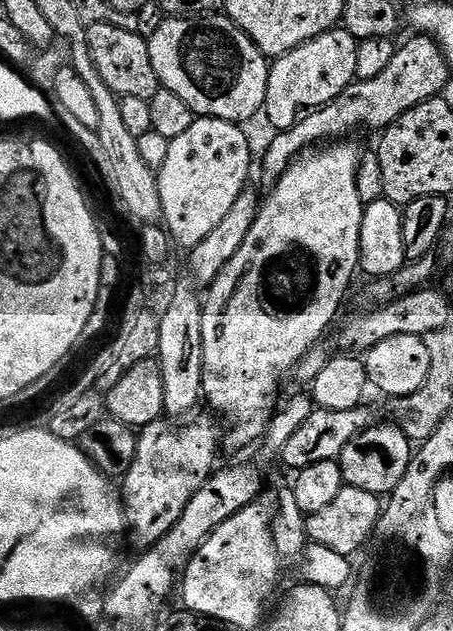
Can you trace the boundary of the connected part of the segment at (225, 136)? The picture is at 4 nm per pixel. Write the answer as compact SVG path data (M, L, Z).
M198 117L183 132L183 136L171 139L167 148L167 160L156 171L156 188L162 198L163 226L168 231L170 239L175 240L185 248L199 245L209 232L215 231L216 226L225 215L231 212L232 205L240 198L241 191L247 186L245 177L249 174L251 157L247 140L244 138L242 127L236 122L228 122L221 118Z

